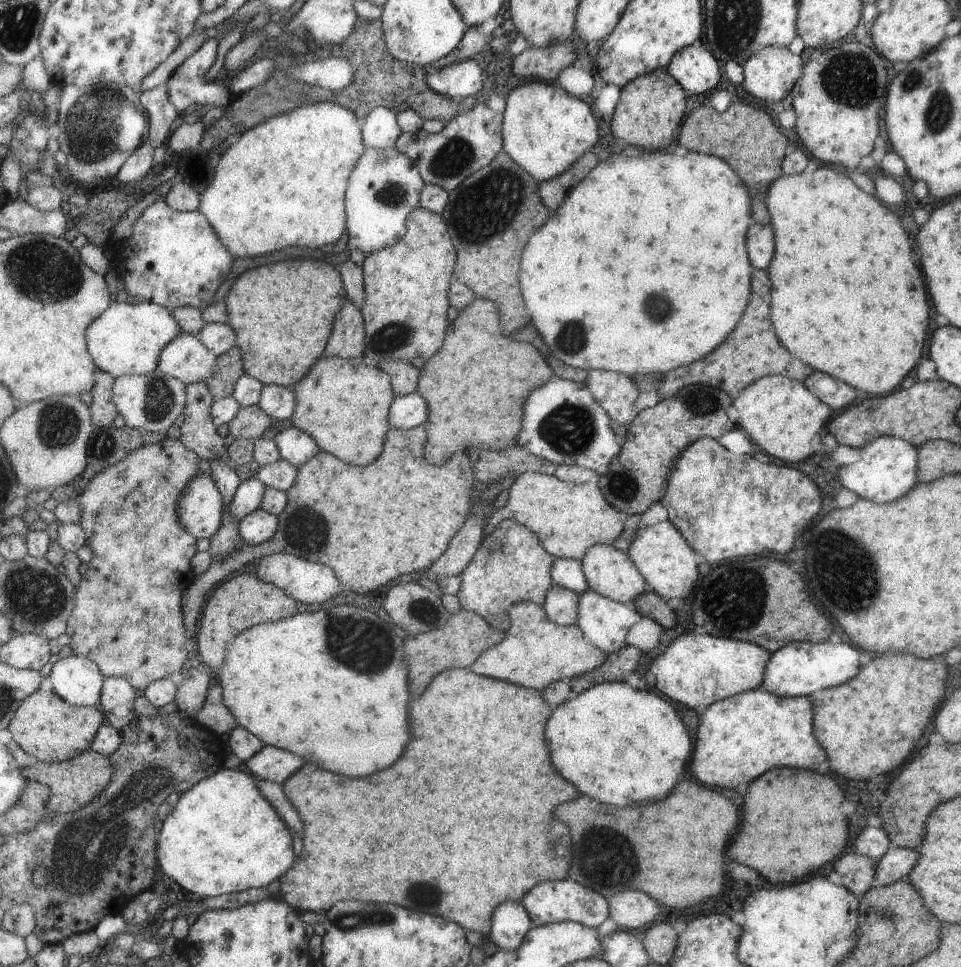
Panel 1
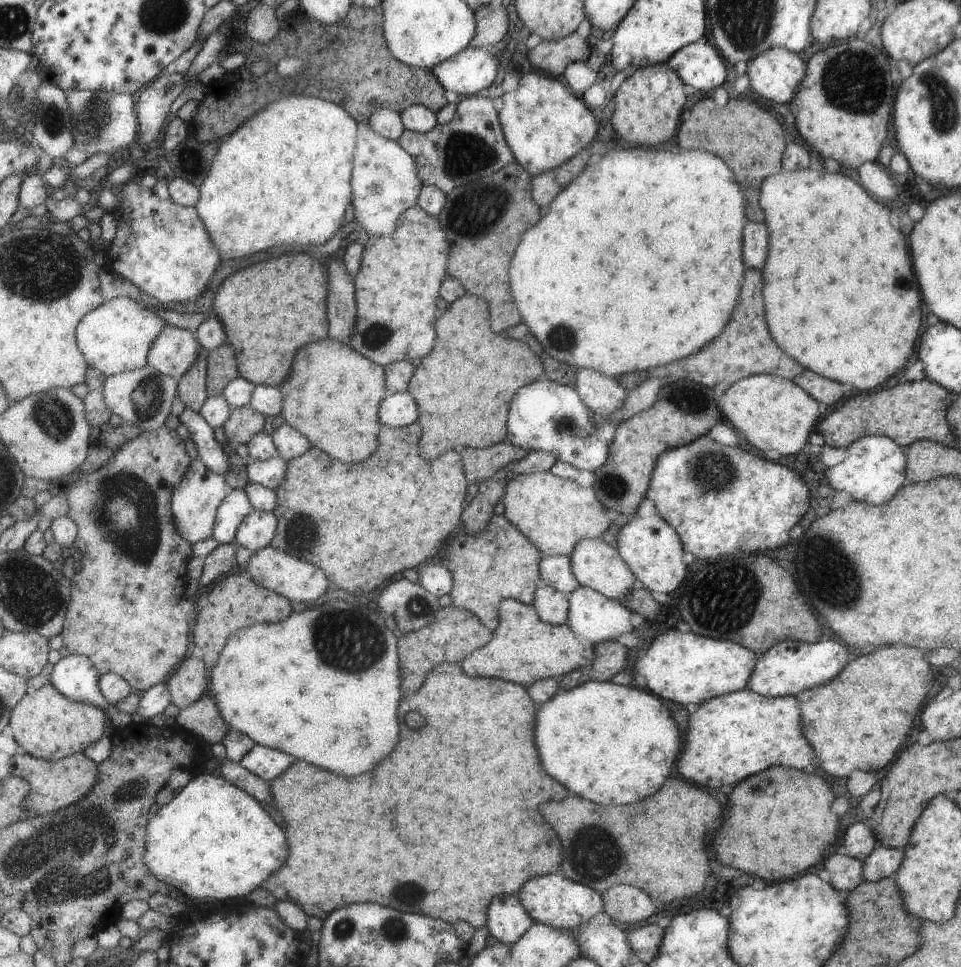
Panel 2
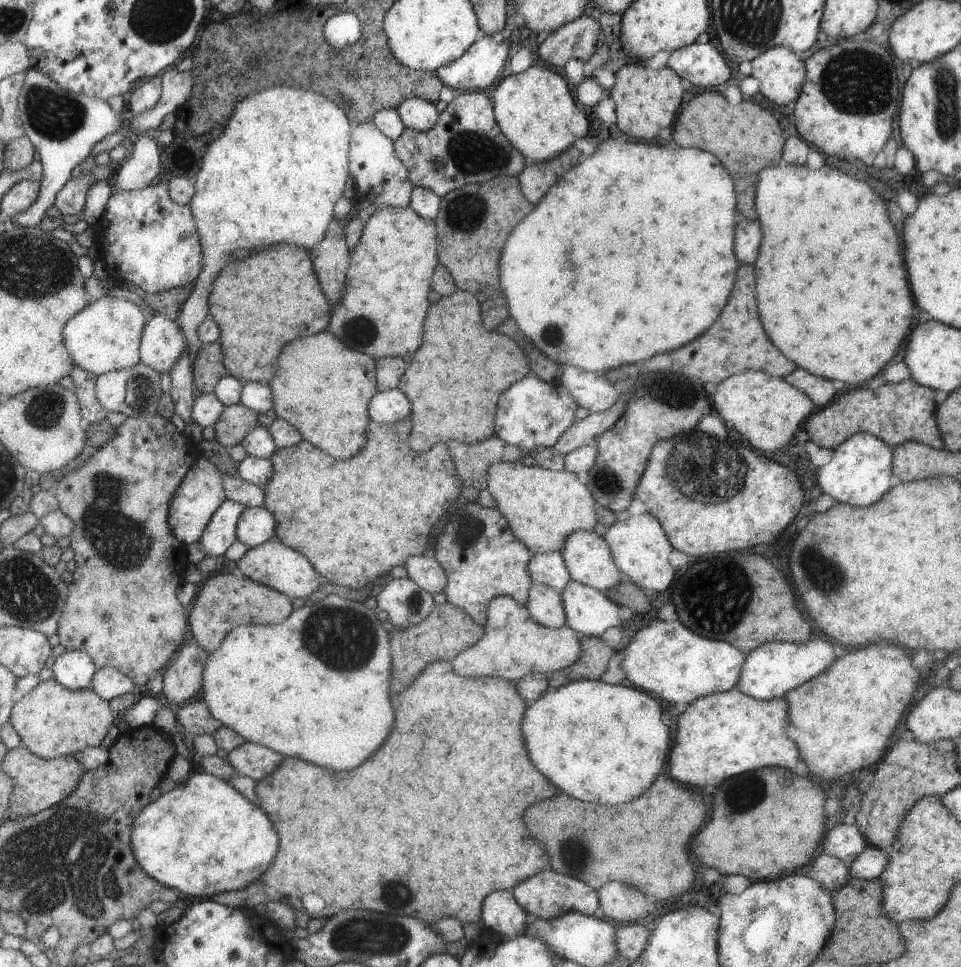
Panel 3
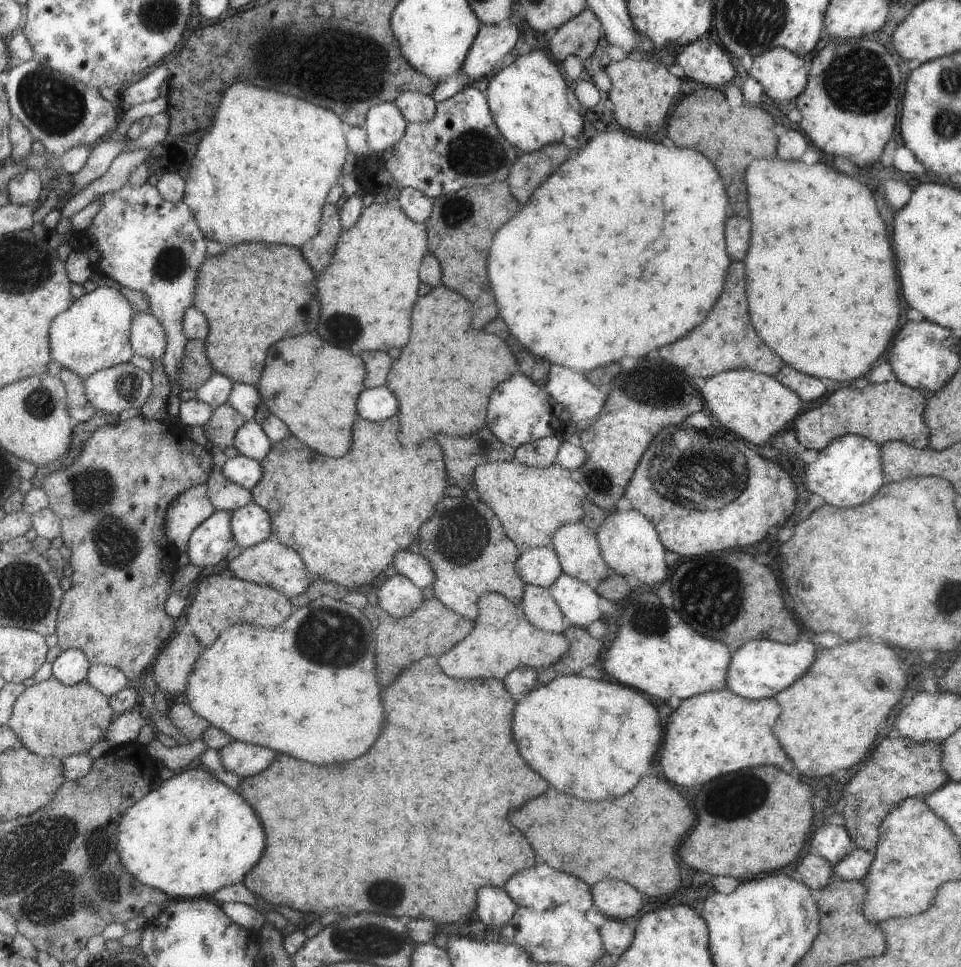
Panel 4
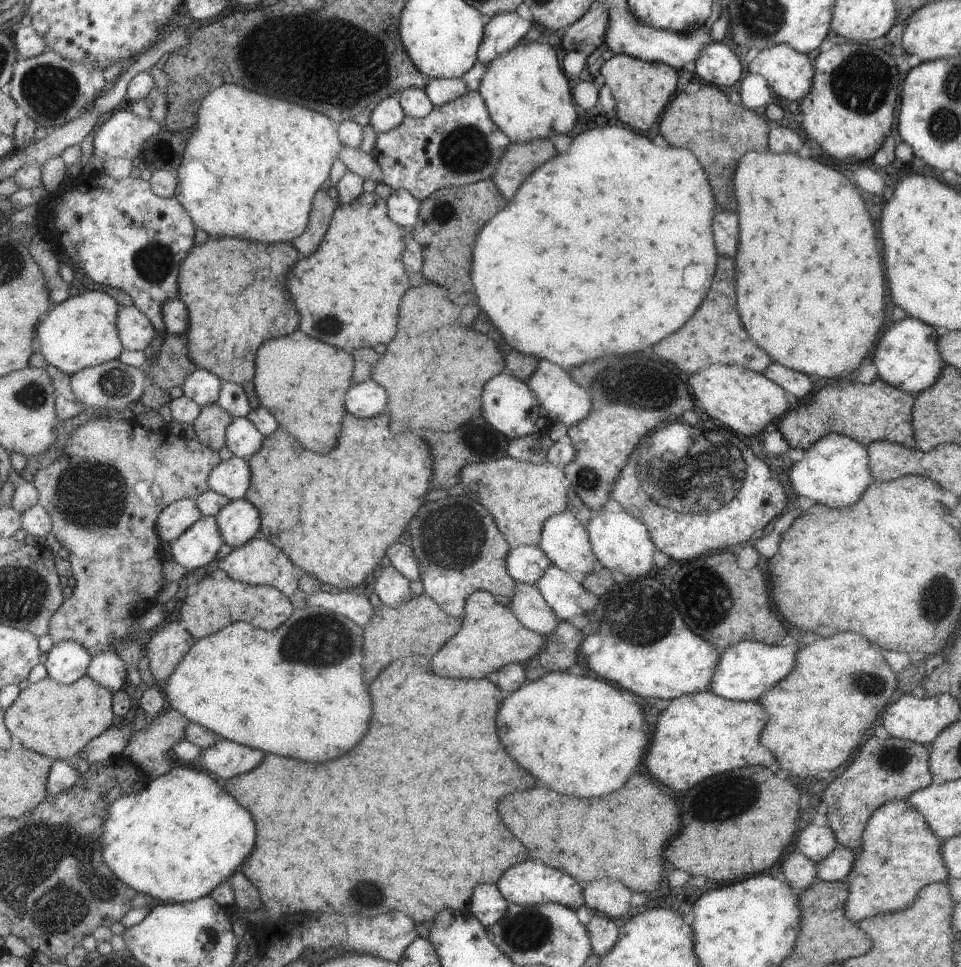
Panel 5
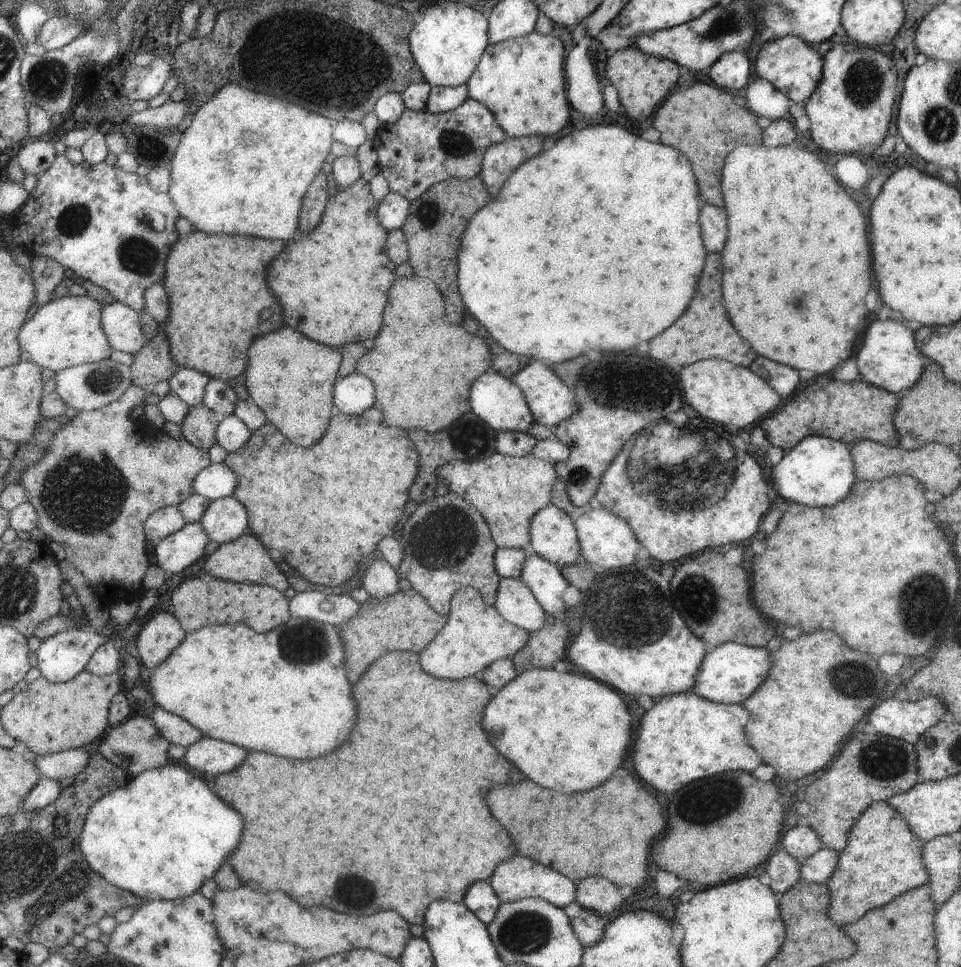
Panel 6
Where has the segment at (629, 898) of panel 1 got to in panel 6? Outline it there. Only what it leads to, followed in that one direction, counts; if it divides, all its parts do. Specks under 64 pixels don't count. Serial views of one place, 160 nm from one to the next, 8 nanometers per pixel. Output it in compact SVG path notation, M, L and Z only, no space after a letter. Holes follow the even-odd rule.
M585 878L577 883L577 904L597 915L608 915L623 902L619 890L605 878Z

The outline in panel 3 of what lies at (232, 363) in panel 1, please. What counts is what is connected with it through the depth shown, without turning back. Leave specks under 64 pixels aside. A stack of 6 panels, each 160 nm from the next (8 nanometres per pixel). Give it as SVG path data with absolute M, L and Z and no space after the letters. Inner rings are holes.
M222 342L204 343L194 364L194 386L202 393L215 393L220 380L229 376Z

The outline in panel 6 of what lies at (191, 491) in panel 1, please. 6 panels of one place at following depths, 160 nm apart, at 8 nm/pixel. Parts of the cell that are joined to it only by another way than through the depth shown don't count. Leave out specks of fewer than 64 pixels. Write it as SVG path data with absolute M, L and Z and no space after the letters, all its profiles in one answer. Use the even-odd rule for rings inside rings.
M171 505L156 510L145 525L145 532L149 540L158 542L180 531L188 523L179 505Z

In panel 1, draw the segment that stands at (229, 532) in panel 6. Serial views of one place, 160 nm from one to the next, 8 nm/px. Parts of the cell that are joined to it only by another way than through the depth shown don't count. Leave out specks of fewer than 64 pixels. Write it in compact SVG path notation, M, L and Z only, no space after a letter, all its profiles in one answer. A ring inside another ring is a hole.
M257 509L240 520L240 535L245 543L257 546L271 540L280 527L280 517Z

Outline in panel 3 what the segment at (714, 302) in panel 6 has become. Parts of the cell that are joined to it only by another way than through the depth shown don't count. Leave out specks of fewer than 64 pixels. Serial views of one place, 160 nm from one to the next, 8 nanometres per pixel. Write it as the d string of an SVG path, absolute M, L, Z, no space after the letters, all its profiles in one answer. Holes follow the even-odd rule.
M743 264L737 268L737 288L733 288L733 300L729 300L725 316L721 316L721 320L717 320L717 324L713 324L713 328L709 328L701 340L693 340L693 344L685 344L685 348L679 348L677 352L667 352L665 356L653 356L653 360L645 360L641 372L681 374L687 378L697 378L703 384L719 384L728 376L743 370L763 371L772 377L785 378L796 367L765 336L755 310L753 266Z

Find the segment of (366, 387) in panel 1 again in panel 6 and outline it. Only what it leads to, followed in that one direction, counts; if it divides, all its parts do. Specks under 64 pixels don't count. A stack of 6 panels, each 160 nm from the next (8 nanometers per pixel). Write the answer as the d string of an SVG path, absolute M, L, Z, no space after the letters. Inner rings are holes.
M293 328L261 336L248 353L248 370L244 375L250 400L257 402L269 414L269 420L295 444L313 446L319 442L336 408L334 391L344 363L343 353Z

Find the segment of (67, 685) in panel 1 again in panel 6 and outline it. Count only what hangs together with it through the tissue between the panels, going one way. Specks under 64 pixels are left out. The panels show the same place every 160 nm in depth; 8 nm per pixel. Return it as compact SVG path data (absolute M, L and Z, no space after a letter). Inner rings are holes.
M90 628L63 631L41 642L37 668L51 682L70 681L86 670L97 649L107 642L108 636Z

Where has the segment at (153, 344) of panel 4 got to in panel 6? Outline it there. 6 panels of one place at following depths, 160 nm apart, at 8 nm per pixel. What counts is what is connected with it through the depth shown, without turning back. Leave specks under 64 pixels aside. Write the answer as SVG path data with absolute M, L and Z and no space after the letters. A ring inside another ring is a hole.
M120 301L104 305L101 328L115 351L135 355L148 342L138 312Z

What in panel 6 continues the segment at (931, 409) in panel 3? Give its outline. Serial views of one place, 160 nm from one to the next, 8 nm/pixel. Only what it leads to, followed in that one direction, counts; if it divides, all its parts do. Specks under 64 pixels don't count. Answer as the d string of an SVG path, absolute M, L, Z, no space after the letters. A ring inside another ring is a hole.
M861 378L857 382L813 382L790 396L782 412L773 412L760 420L758 425L771 445L787 452L809 435L829 437L844 443L869 439L897 447L898 434L893 420L897 408L897 394L889 394L889 391L867 384Z

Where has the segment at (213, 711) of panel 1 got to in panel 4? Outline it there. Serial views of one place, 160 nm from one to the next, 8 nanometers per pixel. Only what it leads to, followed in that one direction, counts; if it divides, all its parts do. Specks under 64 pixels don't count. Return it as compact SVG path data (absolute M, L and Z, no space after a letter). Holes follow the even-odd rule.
M178 699L172 706L169 718L189 742L201 739L203 733L212 725L184 699Z

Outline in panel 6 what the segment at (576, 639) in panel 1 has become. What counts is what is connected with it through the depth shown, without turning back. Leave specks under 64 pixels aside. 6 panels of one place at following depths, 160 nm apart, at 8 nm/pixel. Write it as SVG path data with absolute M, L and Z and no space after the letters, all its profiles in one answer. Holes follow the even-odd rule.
M463 587L453 597L444 630L421 654L421 664L425 664L425 672L439 678L461 679L477 676L497 659L513 659L527 646L528 640L529 631L509 622L495 605L486 602L480 590L475 587Z

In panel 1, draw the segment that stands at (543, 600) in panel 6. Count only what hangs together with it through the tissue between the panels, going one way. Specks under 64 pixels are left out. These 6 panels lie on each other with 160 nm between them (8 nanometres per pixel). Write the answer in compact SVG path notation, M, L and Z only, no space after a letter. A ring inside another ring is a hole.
M585 590L579 594L578 618L575 622L585 638L595 647L600 648L605 654L620 651L627 646L625 635L629 627L637 622L641 616L635 607L623 604L610 598L598 595L593 590Z

